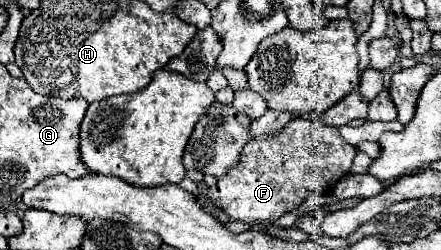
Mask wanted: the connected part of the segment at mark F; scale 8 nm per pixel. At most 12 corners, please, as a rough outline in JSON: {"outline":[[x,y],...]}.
{"outline":[[295,117],[247,143],[209,201],[275,223],[331,193],[355,147]]}

